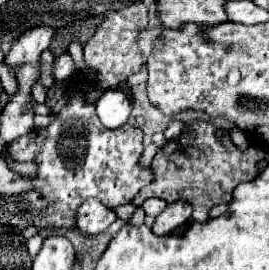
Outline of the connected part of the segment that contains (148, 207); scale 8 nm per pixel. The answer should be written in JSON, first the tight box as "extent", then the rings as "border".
{"extent":[142,198,168,218],"border":[[[148,198],[148,200],[142,204],[142,208],[146,210],[146,214],[152,216],[152,218],[156,218],[166,206],[168,206],[168,204],[166,204],[162,198]]]}

